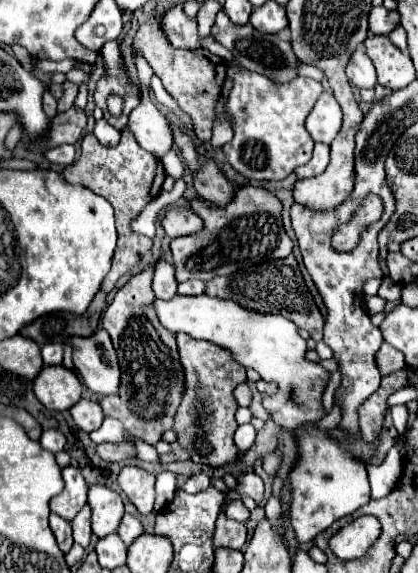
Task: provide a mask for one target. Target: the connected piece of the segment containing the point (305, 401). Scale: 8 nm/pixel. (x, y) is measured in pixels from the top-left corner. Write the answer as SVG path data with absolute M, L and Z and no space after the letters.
M207 294L155 300L155 310L167 330L185 332L191 338L217 344L227 350L235 362L245 368L253 368L263 382L277 384L275 394L261 394L261 404L279 428L295 434L297 438L297 460L287 474L287 486L291 490L289 520L299 544L311 542L335 520L353 514L369 502L371 490L365 464L341 448L327 430L317 426L317 422L327 414L321 398L331 374L321 364L305 358L307 344L291 320L281 314L249 310L235 300L211 298Z

